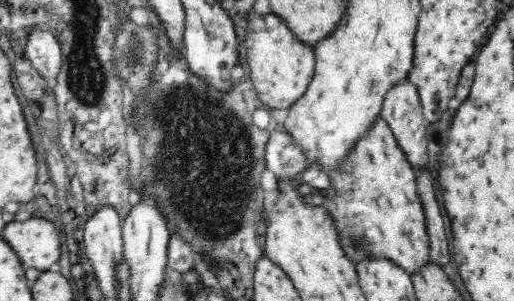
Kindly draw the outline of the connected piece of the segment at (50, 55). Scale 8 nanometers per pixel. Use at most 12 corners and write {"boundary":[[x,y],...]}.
{"boundary":[[29,30],[26,56],[47,80],[61,70],[61,48],[47,30]]}

